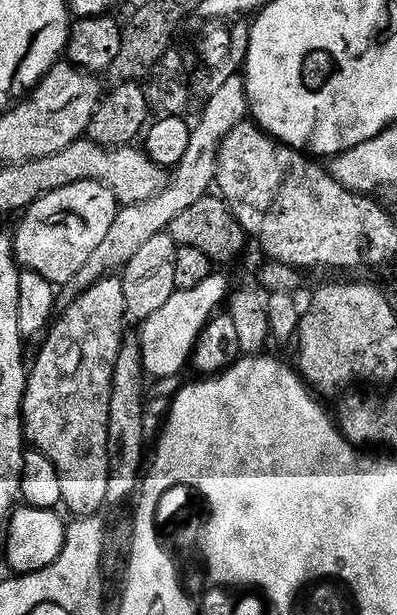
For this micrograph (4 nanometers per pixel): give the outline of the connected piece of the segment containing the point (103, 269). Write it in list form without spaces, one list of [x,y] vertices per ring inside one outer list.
[[[238,73],[229,77],[221,89],[218,89],[212,95],[206,96],[204,103],[207,104],[203,107],[203,116],[200,117],[199,124],[196,122],[191,128],[189,147],[185,149],[185,157],[181,157],[179,164],[170,172],[167,186],[162,191],[158,191],[153,197],[149,197],[149,201],[135,203],[132,207],[120,206],[117,217],[109,229],[109,234],[105,236],[105,241],[101,241],[101,245],[97,245],[97,250],[93,253],[93,257],[89,257],[89,261],[85,261],[85,265],[81,265],[81,273],[77,273],[77,277],[73,277],[70,283],[62,288],[61,299],[64,304],[72,303],[81,292],[88,291],[94,283],[104,278],[108,273],[115,273],[126,267],[129,261],[133,261],[133,256],[136,255],[137,249],[141,249],[141,245],[145,245],[145,241],[150,241],[152,237],[164,234],[170,228],[173,217],[178,217],[184,209],[189,209],[189,205],[193,205],[196,201],[201,201],[201,197],[205,197],[212,190],[221,145],[235,126],[244,122],[249,115],[247,85],[243,82],[242,74]]]

